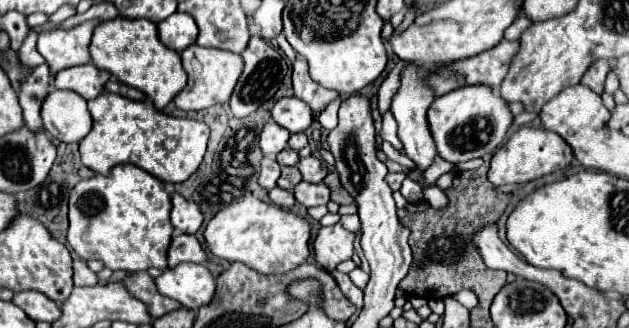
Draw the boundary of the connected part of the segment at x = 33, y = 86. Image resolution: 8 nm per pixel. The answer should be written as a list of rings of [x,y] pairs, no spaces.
[[[46,63],[32,69],[32,73],[28,73],[28,79],[22,83],[20,105],[22,105],[22,111],[24,111],[24,121],[32,131],[42,129],[40,105],[42,105],[44,97],[48,95],[50,85],[52,85],[52,77],[50,77]]]

